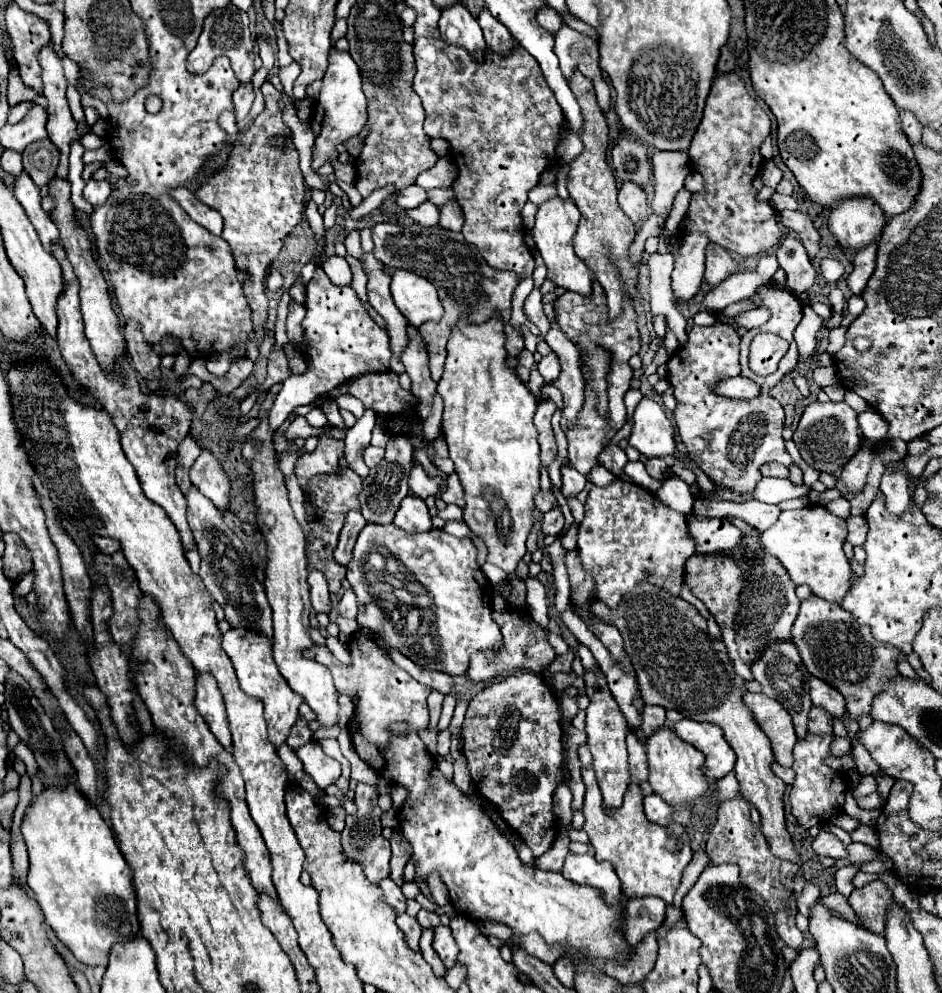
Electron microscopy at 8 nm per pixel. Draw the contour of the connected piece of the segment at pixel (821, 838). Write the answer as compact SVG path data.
M819 832L819 836L813 840L813 850L817 856L831 856L835 860L841 860L841 858L847 858L847 846L833 834L829 832Z

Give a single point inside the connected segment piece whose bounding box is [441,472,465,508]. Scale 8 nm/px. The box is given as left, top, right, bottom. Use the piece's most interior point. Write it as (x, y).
(454, 494)

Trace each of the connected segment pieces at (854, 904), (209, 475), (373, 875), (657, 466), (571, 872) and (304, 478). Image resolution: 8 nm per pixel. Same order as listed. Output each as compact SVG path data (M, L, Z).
M875 880L859 890L853 890L849 904L859 916L859 924L877 934L885 934L885 914L893 902L893 894L885 882Z
M207 450L201 452L201 456L195 460L195 464L189 470L191 484L207 496L217 508L225 508L229 500L229 478L215 460L215 456Z
M357 784L355 788L355 804L357 812L353 816L347 816L347 826L341 832L341 844L347 854L347 858L355 860L357 864L363 866L363 872L369 882L379 882L389 876L389 858L391 858L391 846L389 840L383 838L381 834L381 808L377 806L377 790L369 784Z
M651 458L645 462L645 466L647 466L647 472L657 480L665 480L671 474L671 470L663 458Z
M569 852L561 874L575 884L587 884L587 886L599 888L605 894L605 900L609 904L621 902L623 894L613 866L609 862L597 862L591 852L587 854Z
M321 434L317 438L319 438L317 448L309 454L301 454L295 464L295 474L297 474L297 480L303 490L309 488L309 480L313 476L339 472L339 458L343 456L345 442L337 440L329 434Z

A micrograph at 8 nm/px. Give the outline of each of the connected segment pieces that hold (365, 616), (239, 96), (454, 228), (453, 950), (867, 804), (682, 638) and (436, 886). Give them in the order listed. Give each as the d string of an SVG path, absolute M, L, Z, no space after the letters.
M367 524L359 532L353 560L347 564L347 580L357 594L357 624L383 636L415 664L447 674L465 674L475 652L499 652L501 632L491 618L493 588L477 562L477 548L469 538L455 538L445 530L407 534L393 524Z
M247 82L247 84L241 84L235 92L233 92L233 102L235 102L235 108L237 108L237 122L245 120L249 110L251 110L251 104L255 100L255 92L253 92L253 84Z
M449 200L447 204L439 206L439 212L441 212L441 220L439 220L441 228L451 230L451 232L461 232L465 218L463 218L461 206L455 200Z
M437 926L437 928L435 928L433 948L435 948L435 952L439 954L439 958L443 960L443 964L445 964L447 968L455 966L459 948L457 948L457 944L455 944L455 940L453 940L453 934L451 934L451 928L449 928L449 926Z
M877 792L869 796L857 798L857 803L861 809L877 809L882 807L883 801Z
M643 582L639 592L623 596L623 602L617 610L589 608L589 612L593 618L613 624L621 632L621 638L625 642L625 654L635 668L639 692L645 704L673 708L685 718L697 722L711 722L723 730L725 740L737 754L735 774L741 784L739 792L759 810L761 830L771 846L771 852L779 858L799 862L791 836L785 828L781 800L785 792L785 782L771 772L771 744L741 700L747 692L745 680L735 674L733 664L727 656L725 642L709 634L707 622L697 612L697 608L683 598L675 598L665 590Z
M429 876L429 890L431 890L431 900L437 904L437 906L445 906L449 904L449 898L447 898L447 888L445 884L439 880L439 876Z

